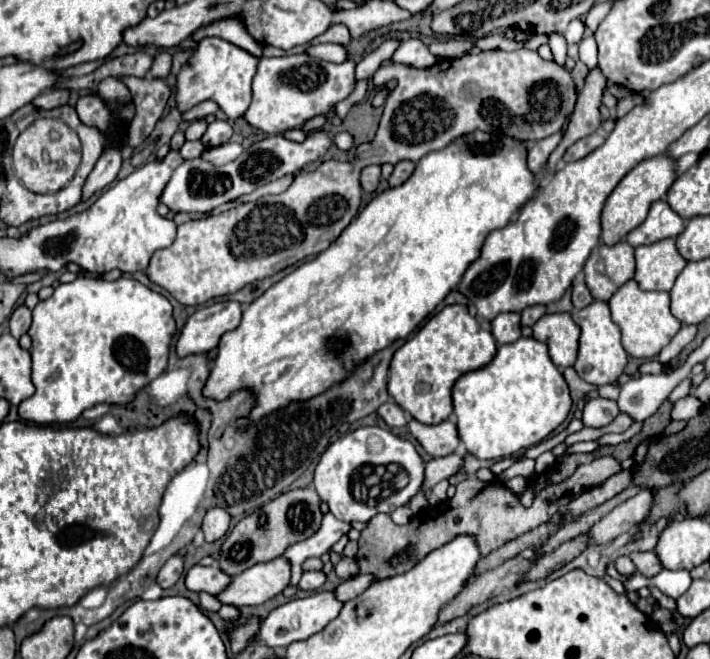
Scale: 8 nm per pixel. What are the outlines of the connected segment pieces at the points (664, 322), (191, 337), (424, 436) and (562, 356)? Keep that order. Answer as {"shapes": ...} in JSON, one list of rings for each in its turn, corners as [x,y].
{"shapes":[[[[636,281],[624,283],[608,301],[612,321],[622,331],[622,345],[630,357],[652,359],[680,331],[682,323],[670,313],[670,295],[664,291],[642,291]]],[[[220,301],[196,311],[194,315],[190,315],[180,333],[176,353],[180,357],[186,357],[192,353],[208,353],[216,349],[220,337],[226,331],[238,327],[240,317],[242,305],[238,301]]],[[[410,419],[410,433],[416,437],[416,441],[424,447],[424,451],[430,457],[446,457],[450,455],[458,443],[458,429],[456,429],[456,419],[446,419],[438,425],[424,425],[416,419]]],[[[568,313],[544,315],[536,321],[532,331],[534,331],[534,339],[544,341],[548,345],[548,353],[552,349],[550,359],[556,367],[564,369],[574,365],[580,327],[572,321]]]]}

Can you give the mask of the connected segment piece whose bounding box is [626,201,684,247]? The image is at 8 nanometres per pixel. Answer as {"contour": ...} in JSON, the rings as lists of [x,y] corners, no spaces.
{"contour":[[[656,201],[650,207],[650,213],[642,225],[626,235],[626,241],[632,247],[652,245],[666,237],[678,237],[684,231],[684,219],[676,215],[666,201]]]}

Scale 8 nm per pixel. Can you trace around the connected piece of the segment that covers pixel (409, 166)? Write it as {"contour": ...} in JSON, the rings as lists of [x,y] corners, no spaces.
{"contour":[[[400,161],[400,163],[396,163],[396,165],[394,165],[394,173],[392,173],[390,179],[388,179],[390,187],[402,185],[402,183],[412,175],[412,171],[414,171],[414,163],[412,163],[412,161]]]}

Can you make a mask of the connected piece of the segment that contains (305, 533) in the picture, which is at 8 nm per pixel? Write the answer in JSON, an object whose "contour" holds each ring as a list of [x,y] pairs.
{"contour":[[[292,489],[276,499],[272,499],[268,505],[260,507],[252,515],[244,517],[234,525],[226,541],[222,543],[218,565],[220,569],[234,577],[246,569],[250,569],[256,563],[266,563],[284,553],[286,547],[304,541],[316,533],[322,521],[322,511],[320,511],[320,497],[318,493],[312,491],[302,491],[302,489]]]}

